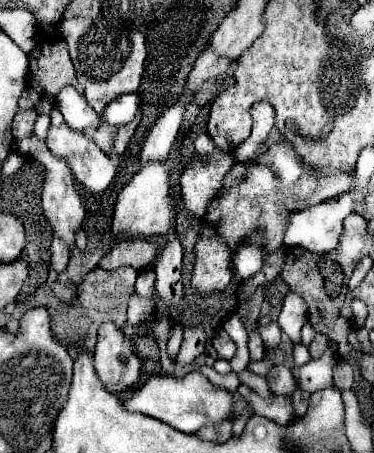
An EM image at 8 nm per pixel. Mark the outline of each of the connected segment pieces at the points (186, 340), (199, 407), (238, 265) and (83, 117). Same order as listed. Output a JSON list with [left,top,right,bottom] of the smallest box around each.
[[177,327,205,365],[125,371,233,433],[233,247,263,279],[55,87,101,133]]

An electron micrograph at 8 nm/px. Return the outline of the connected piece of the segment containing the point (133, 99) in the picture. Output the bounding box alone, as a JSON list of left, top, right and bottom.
[101,93,139,125]

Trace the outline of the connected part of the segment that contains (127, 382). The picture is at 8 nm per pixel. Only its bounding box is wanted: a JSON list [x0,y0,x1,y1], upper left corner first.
[93,323,143,393]

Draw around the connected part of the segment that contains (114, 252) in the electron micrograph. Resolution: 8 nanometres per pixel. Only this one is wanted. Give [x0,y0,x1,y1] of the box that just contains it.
[101,239,155,269]

